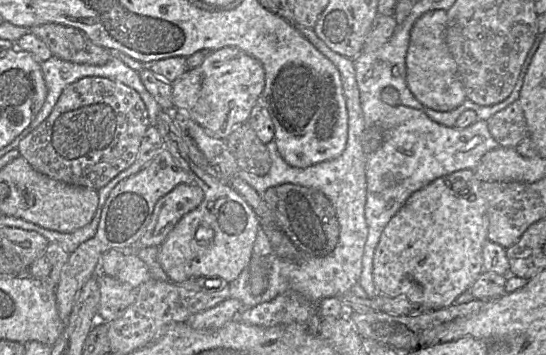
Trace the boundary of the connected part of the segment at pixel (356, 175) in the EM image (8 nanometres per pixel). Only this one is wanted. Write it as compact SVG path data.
M297 26L299 32L339 70L348 113L348 137L344 151L335 159L323 161L307 168L292 167L284 161L278 152L274 140L266 144L271 157L271 168L266 175L257 176L241 169L237 176L263 195L268 188L285 183L297 184L320 190L332 202L340 226L338 243L335 249L325 257L301 256L297 261L287 261L274 253L268 259L268 286L260 295L253 295L249 285L249 268L246 267L238 277L229 283L230 298L239 300L244 308L251 308L268 302L278 295L295 292L312 302L319 303L327 297L340 297L351 292L362 273L362 257L368 237L365 218L366 205L366 162L367 154L363 148L365 129L364 114L360 102L360 93L356 81L354 60L332 51L315 33L314 29Z

